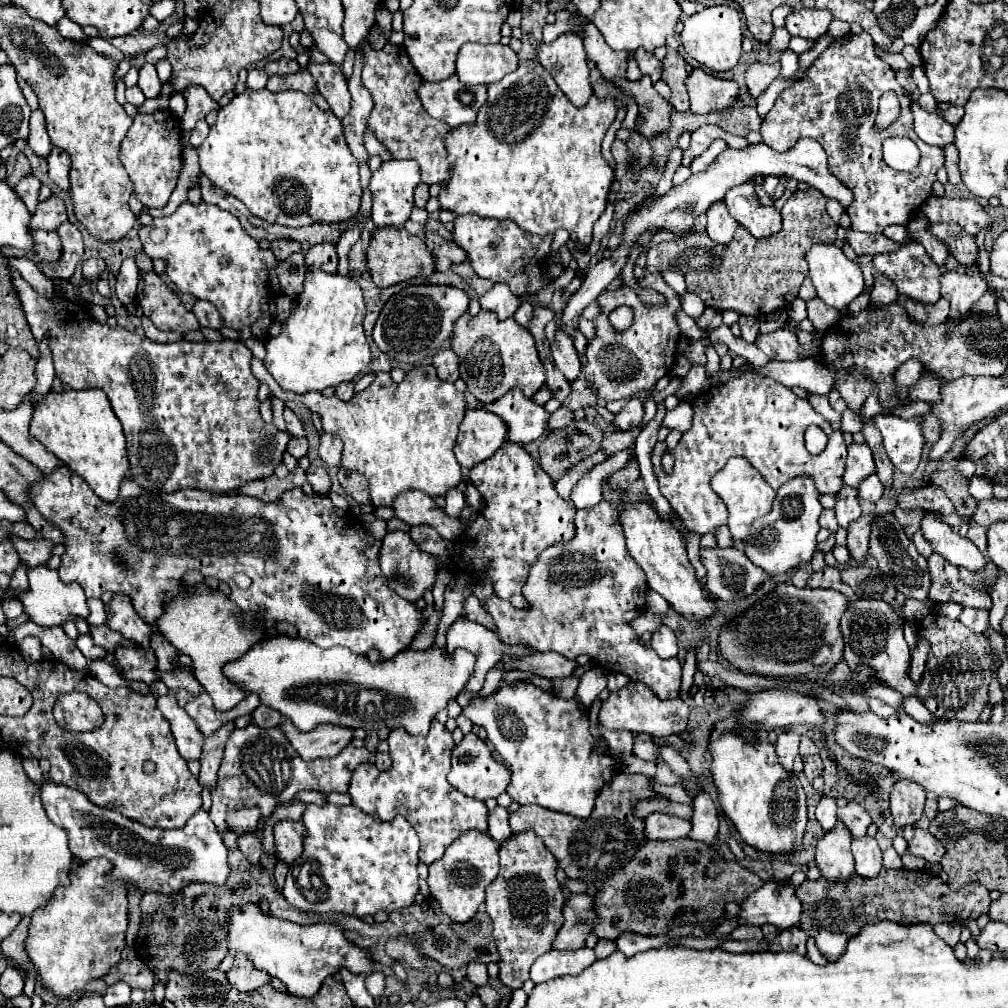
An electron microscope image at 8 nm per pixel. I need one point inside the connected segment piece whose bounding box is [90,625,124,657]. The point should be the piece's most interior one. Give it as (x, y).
(102, 636)

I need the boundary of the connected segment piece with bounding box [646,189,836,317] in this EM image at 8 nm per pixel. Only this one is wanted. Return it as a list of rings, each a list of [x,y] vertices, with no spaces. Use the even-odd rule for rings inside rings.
[[[816,189],[794,191],[792,197],[782,207],[782,223],[784,223],[784,227],[780,233],[776,233],[768,239],[760,239],[760,241],[756,241],[744,227],[736,229],[734,239],[728,245],[720,245],[720,243],[712,241],[706,233],[692,233],[692,235],[684,235],[676,241],[664,241],[646,253],[646,269],[650,273],[656,273],[656,271],[662,273],[670,267],[676,267],[686,279],[686,291],[696,293],[704,301],[706,307],[712,307],[716,311],[732,309],[740,315],[764,317],[764,315],[770,315],[772,311],[788,309],[788,305],[798,297],[798,289],[804,281],[804,279],[798,279],[798,277],[804,277],[800,273],[808,272],[804,253],[816,243],[832,245],[836,241],[836,223],[826,213],[826,199],[820,193],[816,193]]]

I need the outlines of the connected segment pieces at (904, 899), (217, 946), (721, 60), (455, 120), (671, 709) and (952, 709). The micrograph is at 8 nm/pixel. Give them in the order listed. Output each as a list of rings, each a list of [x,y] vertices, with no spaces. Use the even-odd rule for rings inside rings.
[[[882,869],[874,879],[854,875],[848,883],[808,879],[798,887],[798,897],[804,905],[802,929],[816,939],[818,949],[830,961],[838,961],[844,955],[848,939],[858,935],[864,925],[878,921],[894,921],[900,925],[936,925],[942,921],[958,921],[966,925],[968,919],[978,919],[982,913],[988,913],[988,907],[992,903],[988,891],[980,883],[966,885],[962,891],[952,893],[938,875],[908,869]]]
[[[240,849],[228,851],[230,875],[224,885],[186,885],[182,893],[182,901],[176,903],[172,895],[146,891],[142,897],[142,925],[136,937],[136,951],[140,959],[154,971],[154,985],[166,985],[168,973],[174,969],[182,975],[198,973],[200,969],[216,969],[220,961],[228,955],[228,911],[240,911],[246,903],[268,903],[268,909],[274,917],[304,923],[306,913],[292,907],[280,891],[274,889],[268,871],[262,865],[250,863]]]
[[[706,7],[696,15],[684,19],[684,29],[680,33],[686,53],[710,71],[732,69],[742,55],[742,19],[734,7]]]
[[[456,75],[440,83],[424,81],[418,97],[430,117],[444,121],[448,127],[460,127],[476,119],[478,109],[486,103],[484,85],[464,85]]]
[[[630,681],[622,689],[610,693],[610,697],[600,707],[600,723],[608,729],[626,729],[632,733],[648,733],[648,735],[662,735],[662,737],[668,737],[672,733],[680,735],[686,729],[688,715],[690,709],[680,701],[680,697],[672,701],[662,701],[648,685],[640,681]],[[676,713],[680,717],[678,723],[672,721],[672,715]]]
[[[929,613],[918,625],[918,637],[930,643],[924,677],[918,685],[918,699],[938,719],[976,721],[984,707],[988,707],[988,689],[994,673],[1000,667],[1000,657],[992,651],[984,635],[976,635],[960,621]],[[994,653],[994,659],[986,659]]]

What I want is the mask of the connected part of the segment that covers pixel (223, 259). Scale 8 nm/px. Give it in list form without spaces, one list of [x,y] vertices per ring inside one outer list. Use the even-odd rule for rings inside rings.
[[[186,201],[186,203],[182,203],[182,205],[180,205],[180,207],[178,207],[178,209],[176,209],[172,215],[168,215],[168,217],[160,217],[160,219],[154,219],[150,225],[140,225],[140,227],[138,227],[138,235],[140,235],[140,241],[142,241],[144,253],[146,253],[148,257],[152,257],[152,259],[164,259],[164,261],[166,261],[166,273],[168,273],[170,281],[172,281],[172,283],[174,283],[174,285],[180,289],[180,293],[188,293],[188,295],[194,295],[196,299],[210,301],[210,303],[212,303],[216,309],[220,309],[220,315],[224,317],[224,325],[226,325],[226,327],[234,327],[234,329],[238,329],[238,331],[242,333],[242,341],[244,341],[244,339],[256,339],[256,337],[260,339],[264,333],[268,333],[270,323],[272,323],[272,321],[274,321],[274,317],[276,317],[276,295],[282,294],[282,289],[281,292],[278,293],[278,289],[280,289],[280,287],[278,287],[278,277],[276,277],[276,271],[274,271],[274,269],[276,269],[276,265],[278,265],[278,261],[276,261],[276,257],[272,257],[272,251],[270,251],[270,249],[260,249],[260,245],[258,245],[258,243],[256,243],[256,241],[254,241],[254,239],[252,239],[252,237],[250,237],[250,235],[248,235],[248,233],[242,229],[242,225],[240,225],[240,221],[238,221],[238,217],[236,217],[236,215],[232,215],[232,213],[228,213],[228,211],[224,211],[224,209],[220,209],[218,205],[208,205],[208,203],[204,203],[204,201],[202,201],[200,205],[192,205],[190,201]]]

